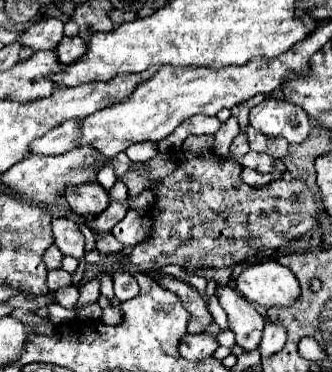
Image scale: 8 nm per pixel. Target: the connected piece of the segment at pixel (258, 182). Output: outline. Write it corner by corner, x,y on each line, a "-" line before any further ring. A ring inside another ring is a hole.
242,168
242,180
244,180
246,184
254,186
254,188
262,188
262,186
266,186
268,182
272,182
272,180
278,180
278,178
282,178
282,174
280,174
280,172
258,174
258,172
250,170
250,168

